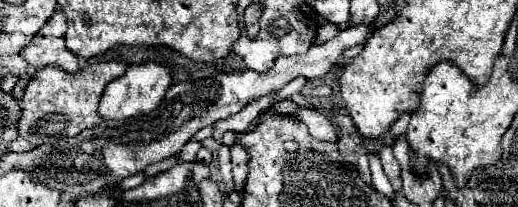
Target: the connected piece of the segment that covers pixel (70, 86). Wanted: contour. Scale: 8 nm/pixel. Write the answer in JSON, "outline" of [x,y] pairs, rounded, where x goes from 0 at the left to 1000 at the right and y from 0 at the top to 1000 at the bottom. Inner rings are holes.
{"outline":[[[199,295],[168,314],[145,362],[129,362],[110,324],[87,324],[68,353],[68,372],[52,401],[48,459],[41,478],[41,575],[33,594],[37,652],[64,700],[106,691],[125,662],[149,652],[145,633],[176,623],[191,604],[199,575],[187,556],[187,498],[203,411],[245,343],[237,295]]]}

